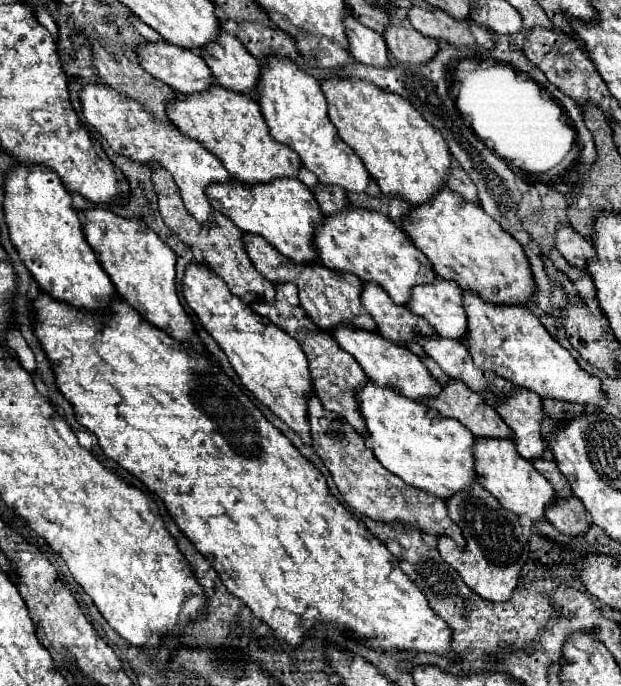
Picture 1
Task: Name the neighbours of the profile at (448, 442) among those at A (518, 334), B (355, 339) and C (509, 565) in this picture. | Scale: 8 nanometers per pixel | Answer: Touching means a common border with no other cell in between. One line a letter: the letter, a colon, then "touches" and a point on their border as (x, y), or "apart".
A: apart
B: touches (395, 390)
C: touches (460, 492)

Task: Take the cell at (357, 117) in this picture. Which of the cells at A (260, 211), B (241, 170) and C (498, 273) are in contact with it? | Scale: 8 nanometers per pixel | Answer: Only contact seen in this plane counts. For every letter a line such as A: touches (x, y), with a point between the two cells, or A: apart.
A: apart
B: apart
C: touches (430, 198)

